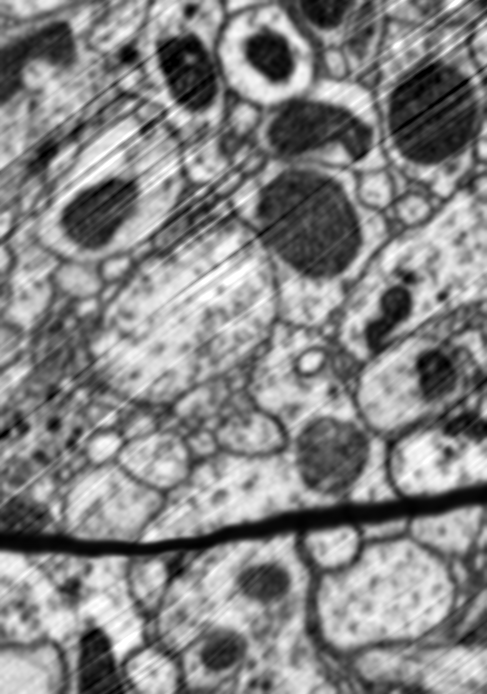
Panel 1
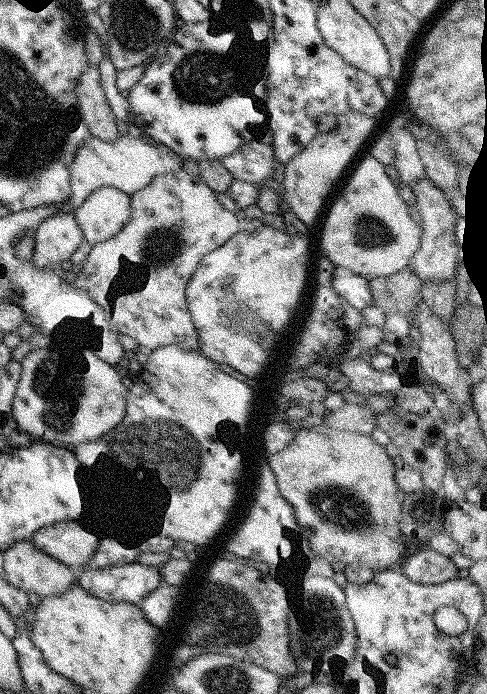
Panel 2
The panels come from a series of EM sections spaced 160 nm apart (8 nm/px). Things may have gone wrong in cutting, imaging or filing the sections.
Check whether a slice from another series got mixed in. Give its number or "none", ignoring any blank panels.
none

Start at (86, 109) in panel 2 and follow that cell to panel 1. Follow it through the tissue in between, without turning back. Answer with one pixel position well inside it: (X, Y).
(365, 29)

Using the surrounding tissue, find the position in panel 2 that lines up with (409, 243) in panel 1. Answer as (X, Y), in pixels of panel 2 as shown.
(64, 266)

